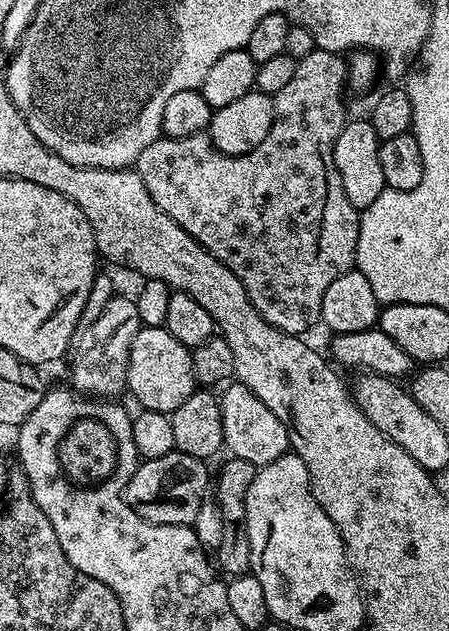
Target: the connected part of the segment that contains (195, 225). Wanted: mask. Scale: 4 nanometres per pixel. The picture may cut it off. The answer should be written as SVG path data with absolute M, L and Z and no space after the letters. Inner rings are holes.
M314 48L310 54L297 59L297 67L289 81L273 100L273 127L271 132L267 132L267 140L259 144L246 154L231 156L230 154L220 154L213 146L208 133L187 136L186 138L166 138L164 136L156 138L139 156L135 163L137 175L147 184L147 192L183 232L187 232L196 242L207 248L215 260L227 264L235 276L239 276L239 284L247 292L251 304L261 315L267 324L279 328L288 334L298 336L308 335L308 330L313 325L321 322L321 309L323 308L323 292L327 292L327 287L331 285L331 280L335 280L339 275L345 274L348 270L354 269L357 261L357 245L359 244L359 224L361 223L360 213L347 200L347 192L343 192L343 180L339 180L339 172L335 168L333 159L333 149L335 140L339 140L339 132L345 126L347 115L345 115L345 94L347 95L347 62L341 54L332 54L330 50L318 50Z

